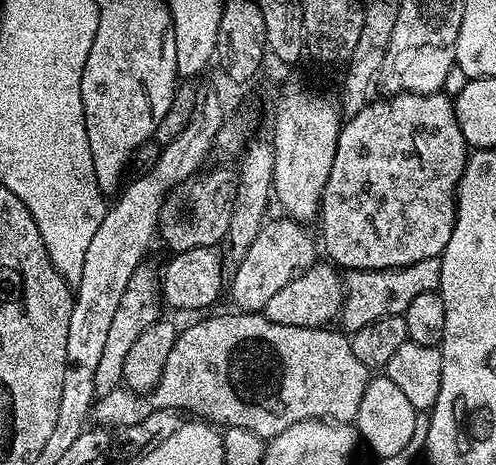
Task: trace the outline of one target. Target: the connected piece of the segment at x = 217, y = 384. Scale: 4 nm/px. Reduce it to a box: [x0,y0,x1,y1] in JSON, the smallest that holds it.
[91,313,370,439]

